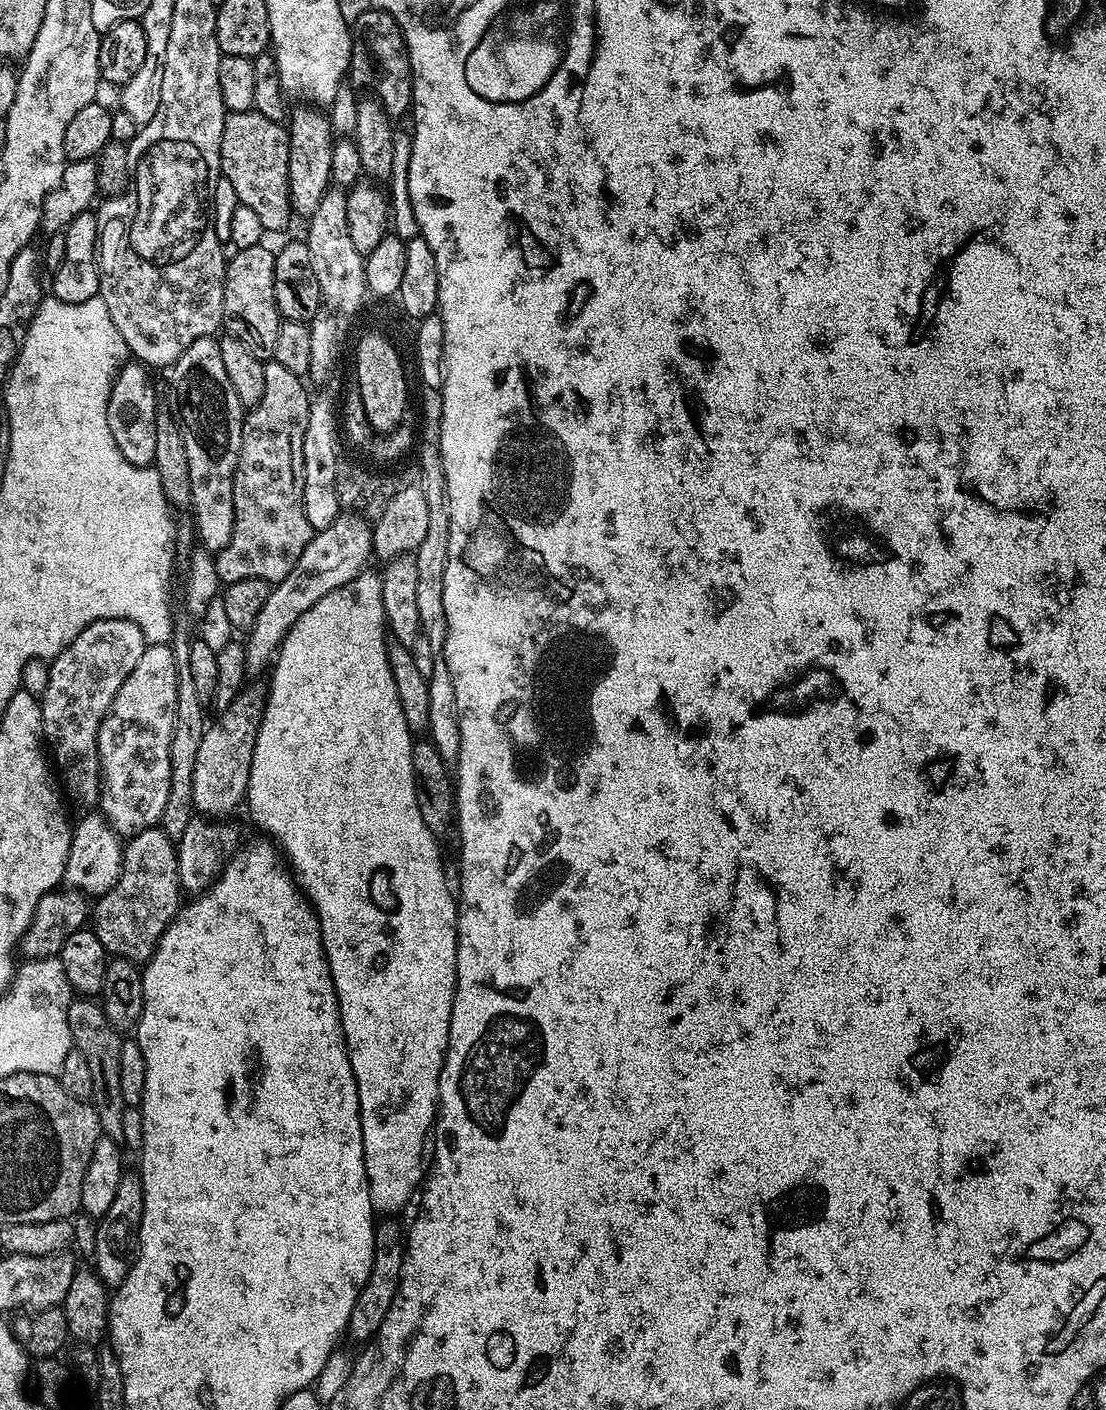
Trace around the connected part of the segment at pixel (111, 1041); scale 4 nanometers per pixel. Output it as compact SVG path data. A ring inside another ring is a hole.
M76 998L68 1007L68 1021L72 1035L72 1047L77 1048L90 1065L90 1103L98 1114L101 1133L107 1139L122 1141L122 1114L125 1110L122 1089L118 1079L120 1056L124 1040L121 1033L106 1018L103 1007L92 998Z

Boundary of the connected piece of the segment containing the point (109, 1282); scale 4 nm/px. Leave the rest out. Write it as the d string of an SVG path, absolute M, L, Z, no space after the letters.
M125 1171L118 1182L118 1190L106 1209L106 1214L99 1217L96 1225L96 1254L94 1257L94 1271L103 1282L105 1288L115 1290L130 1274L132 1264L136 1261L136 1254L140 1251L140 1227L142 1226L142 1214L144 1213L144 1191L139 1175L135 1171Z

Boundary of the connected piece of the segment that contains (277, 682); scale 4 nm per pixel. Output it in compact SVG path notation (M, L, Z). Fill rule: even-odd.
M365 570L360 573L356 579L350 581L348 584L343 584L338 590L334 590L330 594L326 594L322 598L318 598L318 602L314 602L314 606L310 606L310 610L306 610L306 614L302 614L302 618L298 618L298 622L294 622L292 629L288 631L287 636L284 638L283 644L278 649L278 655L275 657L274 665L276 669L272 672L272 684L268 688L268 704L264 707L264 717L262 718L262 726L258 730L258 738L254 746L254 758L250 766L250 782L248 783L248 795L246 797L246 806L252 811L252 820L260 828L266 828L274 837L275 843L282 849L283 855L286 857L287 863L290 865L291 871L294 873L295 879L298 881L303 893L308 897L313 908L316 909L316 915L320 918L320 937L324 943L324 957L328 959L330 966L330 974L332 981L336 987L336 997L338 998L338 1006L340 1007L340 1021L342 1022L342 1030L344 1031L344 1041L348 1047L348 1057L350 1058L350 1066L354 1070L354 1078L358 1086L358 1102L360 1103L360 1121L362 1122L362 1142L364 1143L364 1165L366 1166L366 1178L368 1179L368 1189L370 1190L370 1198L372 1199L372 1211L376 1214L396 1214L399 1208L404 1208L408 1204L408 1199L412 1195L417 1195L418 1189L421 1187L422 1181L425 1179L425 1169L420 1169L420 1163L425 1163L426 1144L424 1148L424 1139L429 1139L430 1133L434 1128L434 1121L438 1115L438 1101L440 1099L440 1071L444 1068L444 1056L448 1053L448 1031L450 1030L450 1014L452 1013L452 999L456 993L456 917L458 915L458 904L454 899L454 892L448 889L448 876L444 873L444 864L440 861L440 848L438 845L437 837L432 835L430 830L426 830L426 822L422 822L422 813L418 811L418 794L416 793L416 783L414 782L414 766L412 765L412 746L414 743L414 733L408 727L406 718L402 714L402 702L398 702L398 690L394 686L394 674L388 665L388 645L389 641L386 638L386 621L384 618L384 607L382 606L382 582L379 575L374 571ZM381 868L382 871L388 872L388 888L396 895L396 908L379 908L376 905L376 900L372 897L372 879L376 876L376 871Z

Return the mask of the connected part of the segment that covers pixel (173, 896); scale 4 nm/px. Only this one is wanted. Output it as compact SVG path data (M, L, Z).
M159 826L142 830L123 845L120 877L109 892L95 901L90 928L109 957L147 965L164 932L182 907L176 844Z

